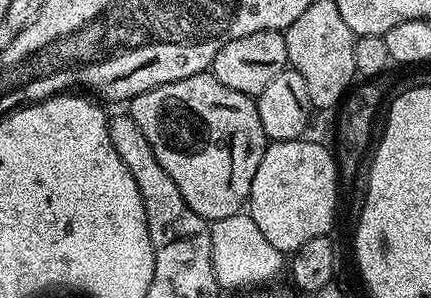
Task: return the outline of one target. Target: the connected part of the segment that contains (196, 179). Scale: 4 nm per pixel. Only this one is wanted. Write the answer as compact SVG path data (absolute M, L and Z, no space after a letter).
M206 72L135 96L127 113L147 136L163 172L175 180L183 200L191 204L191 212L199 212L212 224L246 209L251 180L267 145L259 108L250 95L219 84L212 72Z

